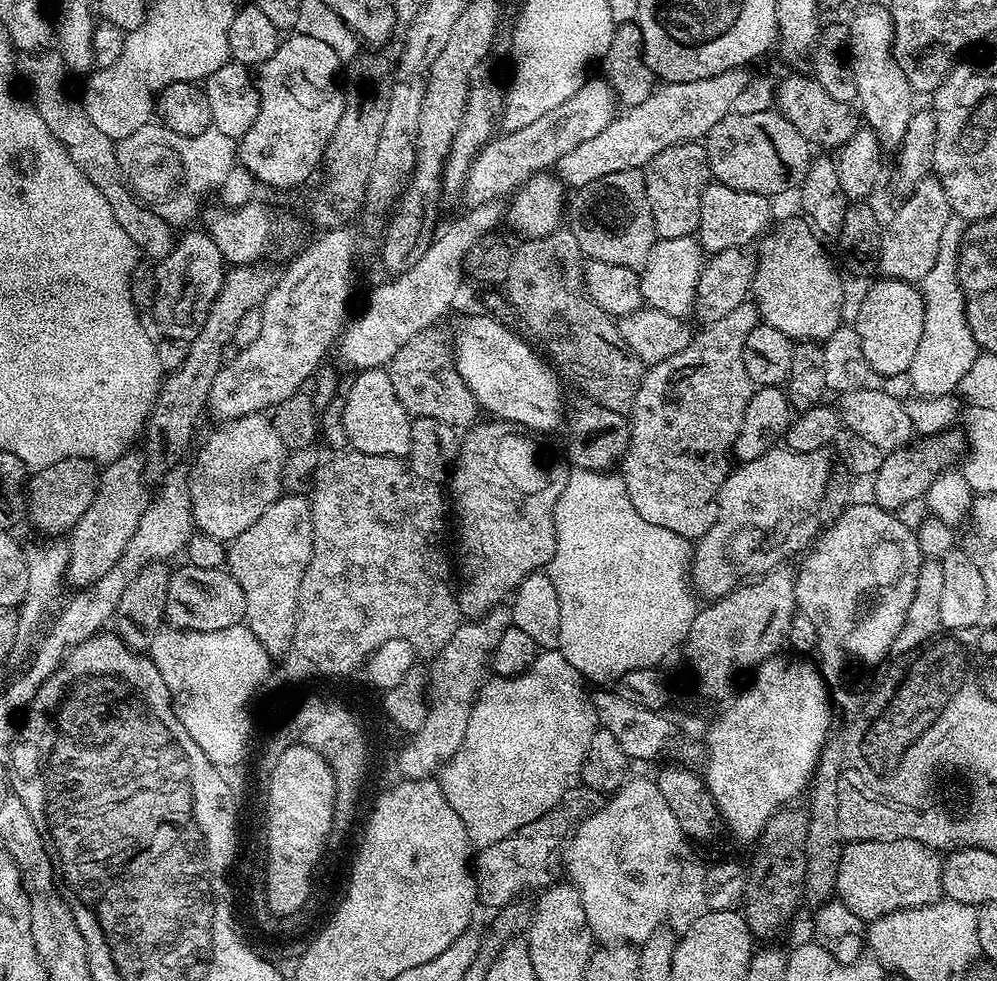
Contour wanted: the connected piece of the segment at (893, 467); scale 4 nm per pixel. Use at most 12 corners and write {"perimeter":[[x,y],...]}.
{"perimeter":[[944,430],[887,453],[871,499],[919,501],[959,444]]}

